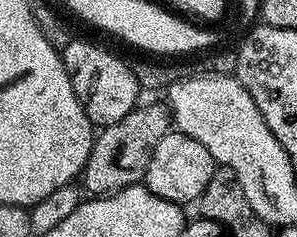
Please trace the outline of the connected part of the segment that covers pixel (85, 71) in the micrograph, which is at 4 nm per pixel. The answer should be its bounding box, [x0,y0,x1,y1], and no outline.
[60,38,143,126]

